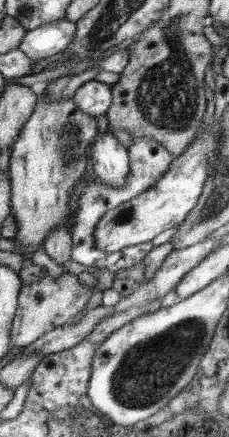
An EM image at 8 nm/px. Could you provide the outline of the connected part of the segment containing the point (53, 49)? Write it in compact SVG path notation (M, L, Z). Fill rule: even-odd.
M62 18L28 31L17 48L35 60L54 56L74 41L75 32L76 23Z

